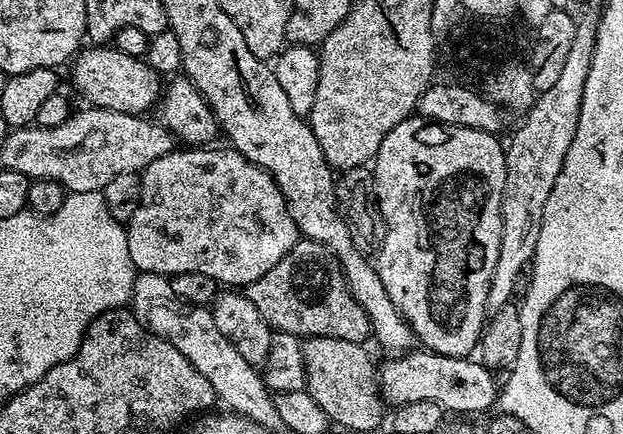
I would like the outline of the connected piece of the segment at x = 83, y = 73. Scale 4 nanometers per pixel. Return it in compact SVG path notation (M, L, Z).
M86 46L73 57L74 84L87 105L117 112L144 114L160 99L164 84L141 56L124 54L113 46Z

